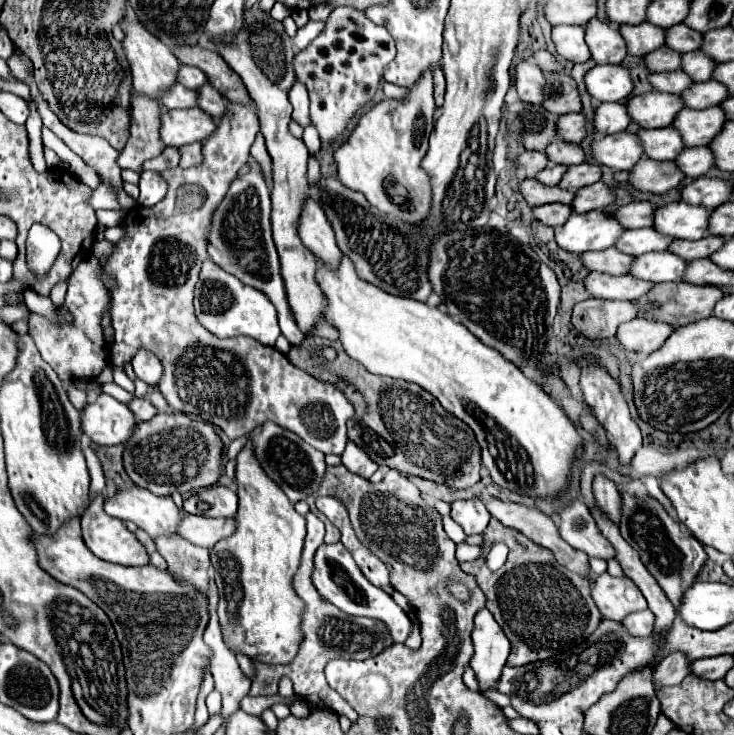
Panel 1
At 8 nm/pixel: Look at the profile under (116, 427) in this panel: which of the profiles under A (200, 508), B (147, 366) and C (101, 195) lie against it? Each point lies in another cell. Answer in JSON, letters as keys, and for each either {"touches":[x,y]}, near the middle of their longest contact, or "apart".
{"A":"apart","B":"apart","C":"apart"}

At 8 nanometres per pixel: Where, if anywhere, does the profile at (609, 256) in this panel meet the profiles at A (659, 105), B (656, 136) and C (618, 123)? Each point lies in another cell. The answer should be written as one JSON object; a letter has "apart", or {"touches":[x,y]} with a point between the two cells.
{"A":"apart","B":"apart","C":"apart"}

